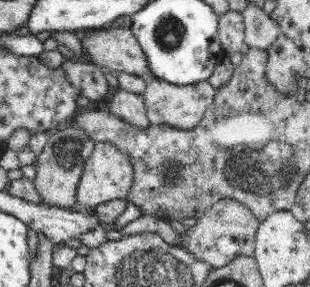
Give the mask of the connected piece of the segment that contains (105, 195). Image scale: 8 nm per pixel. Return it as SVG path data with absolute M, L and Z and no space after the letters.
M96 142L93 152L85 161L76 193L76 203L94 209L97 205L112 201L126 200L133 185L134 170L128 160L128 154L110 144Z

